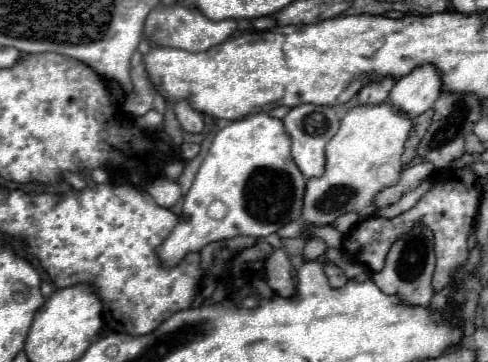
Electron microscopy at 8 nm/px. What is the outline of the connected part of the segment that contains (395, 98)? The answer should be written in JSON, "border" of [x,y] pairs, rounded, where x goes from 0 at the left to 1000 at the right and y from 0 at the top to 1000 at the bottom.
{"border":[[[871,177],[850,188],[838,210],[809,227],[793,282],[809,293],[809,304],[826,304],[834,326],[855,326],[871,304],[887,293],[887,282],[904,260],[904,221],[891,204],[891,188]]]}

